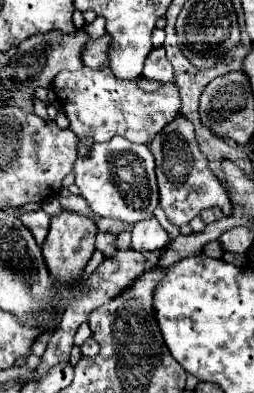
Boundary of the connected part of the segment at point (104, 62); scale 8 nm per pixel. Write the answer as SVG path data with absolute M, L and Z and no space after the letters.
M110 34L100 36L98 40L90 40L82 52L82 62L88 68L108 68L108 50L110 50Z

